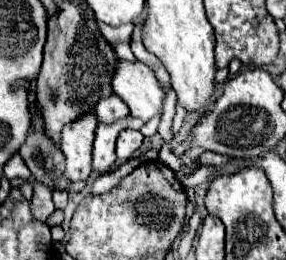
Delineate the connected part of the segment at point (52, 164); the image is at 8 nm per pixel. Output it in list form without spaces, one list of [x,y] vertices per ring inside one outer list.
[[[36,113],[32,115],[32,127],[24,147],[20,147],[20,155],[36,181],[50,183],[52,189],[66,189],[70,185],[70,181],[64,181],[62,177],[64,155],[46,137],[42,119]]]

